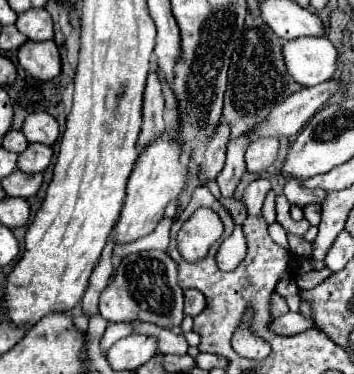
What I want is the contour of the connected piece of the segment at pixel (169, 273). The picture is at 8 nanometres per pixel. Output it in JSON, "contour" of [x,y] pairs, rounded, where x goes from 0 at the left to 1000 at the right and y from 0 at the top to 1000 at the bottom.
{"contour":[[[418,668],[395,679],[362,679],[339,695],[322,749],[288,775],[282,840],[305,861],[429,861],[441,872],[508,872],[520,850],[520,786],[497,754],[503,711],[469,679]]]}

